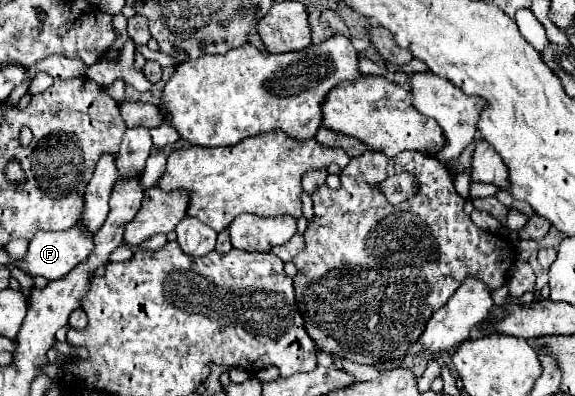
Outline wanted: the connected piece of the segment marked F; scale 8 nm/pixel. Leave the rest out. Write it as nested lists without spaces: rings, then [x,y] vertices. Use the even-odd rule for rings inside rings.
[[[75,224],[73,228],[63,230],[63,232],[37,232],[29,242],[29,256],[25,256],[21,262],[17,262],[17,266],[23,272],[27,272],[29,276],[43,276],[49,282],[59,280],[69,270],[73,270],[79,262],[85,262],[89,258],[89,254],[95,250],[93,238],[95,238],[95,234],[81,224],[79,226]]]

